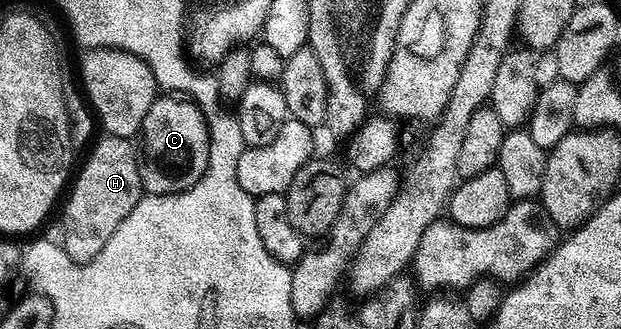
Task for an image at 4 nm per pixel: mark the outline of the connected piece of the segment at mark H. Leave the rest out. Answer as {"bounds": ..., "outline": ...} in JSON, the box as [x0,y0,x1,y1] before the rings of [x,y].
{"bounds":[62,136,142,262],"outline":[[[104,136],[101,139],[100,143],[97,141],[87,151],[88,159],[80,175],[78,170],[66,194],[68,203],[64,206],[62,245],[73,262],[92,262],[94,256],[106,248],[106,240],[118,232],[118,224],[122,224],[122,220],[134,212],[142,197],[137,147],[126,138]]]}

